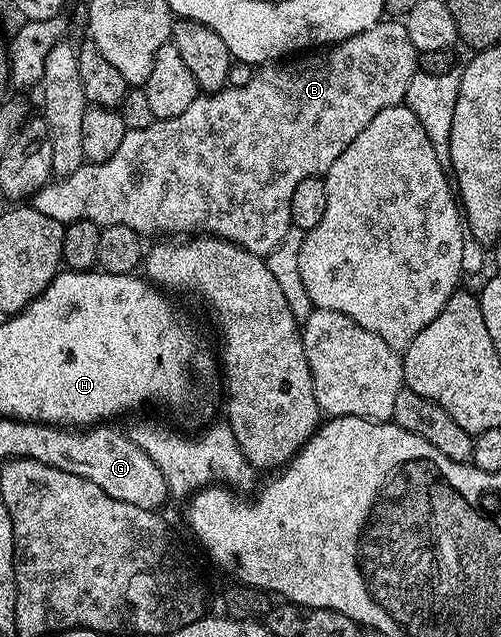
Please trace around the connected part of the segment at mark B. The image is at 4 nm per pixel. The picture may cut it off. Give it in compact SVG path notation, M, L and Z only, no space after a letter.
M400 19L381 20L380 24L375 25L373 29L362 31L350 39L346 39L345 41L325 48L323 51L317 53L320 54L318 54L317 57L310 58L309 61L296 61L300 59L292 59L287 63L269 63L263 67L257 68L255 72L253 72L256 74L254 74L253 77L245 83L245 85L234 86L235 84L233 84L231 87L222 88L216 93L197 95L194 99L194 103L190 103L190 107L186 107L186 111L182 111L182 115L178 115L174 119L166 119L165 121L156 120L154 124L150 127L146 127L145 129L129 129L128 133L122 139L122 147L118 147L118 151L114 151L112 158L108 161L103 161L102 163L85 163L78 167L78 169L72 174L49 181L47 185L43 185L43 187L30 198L31 208L42 211L42 215L50 215L50 219L60 222L63 226L69 225L72 221L92 221L94 224L101 227L105 225L125 225L141 235L147 235L147 233L160 233L156 235L176 235L172 233L184 233L180 235L207 235L210 237L221 237L224 241L230 241L233 245L242 247L251 253L259 253L261 255L273 253L278 247L278 243L282 243L282 239L286 237L288 230L292 228L292 220L290 219L290 198L294 195L294 187L298 187L298 183L302 183L302 179L324 177L328 172L328 168L330 168L334 163L334 159L338 159L336 153L342 155L342 151L346 151L346 147L350 147L350 143L354 143L354 139L358 139L358 135L362 135L362 131L366 127L370 127L370 123L374 119L374 115L378 115L378 111L382 111L386 107L394 107L395 105L403 102L404 96L406 95L406 87L410 87L410 79L414 74L416 74L416 72L418 72L418 54L416 48L414 47L414 43L410 43L410 35L406 35L406 27L404 26L403 20Z

